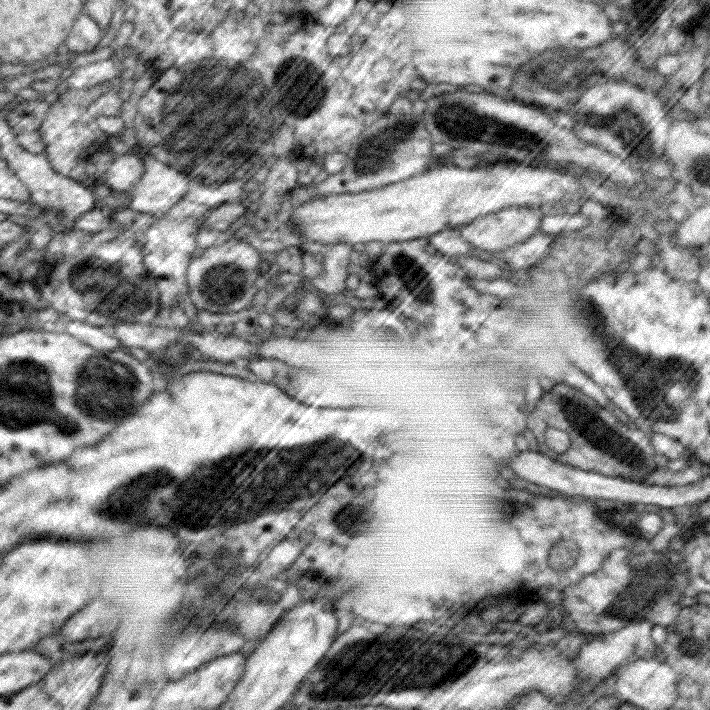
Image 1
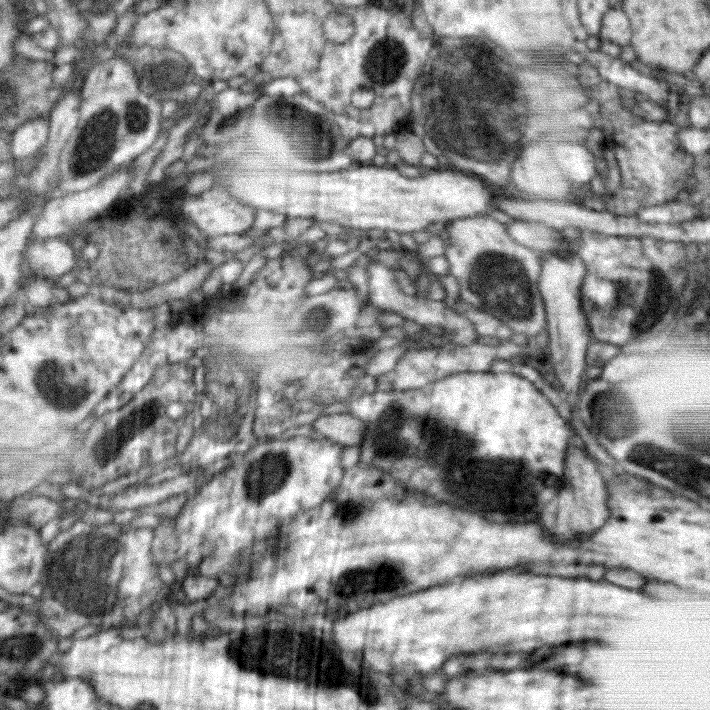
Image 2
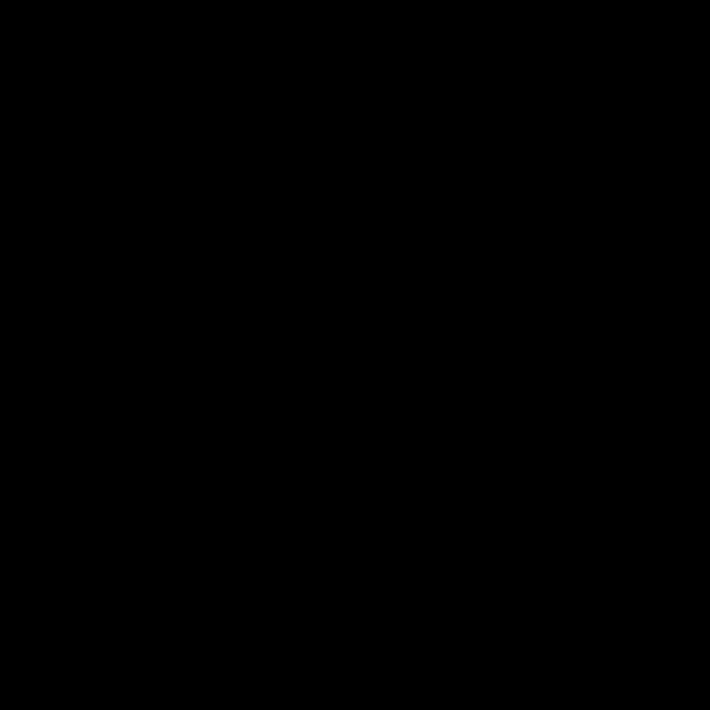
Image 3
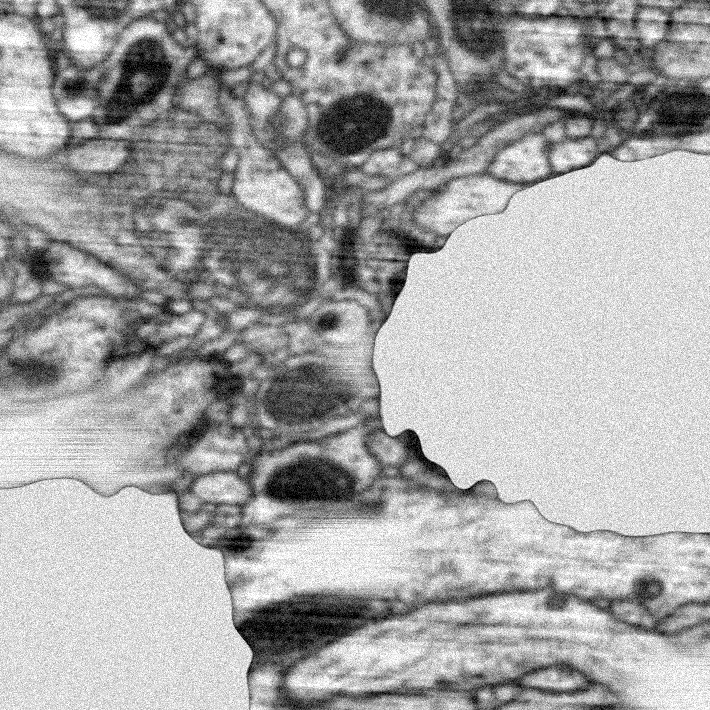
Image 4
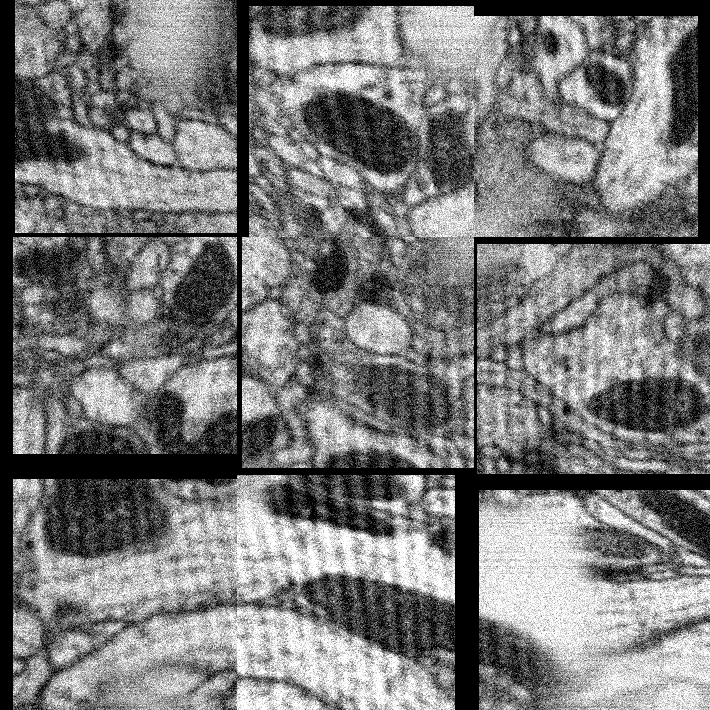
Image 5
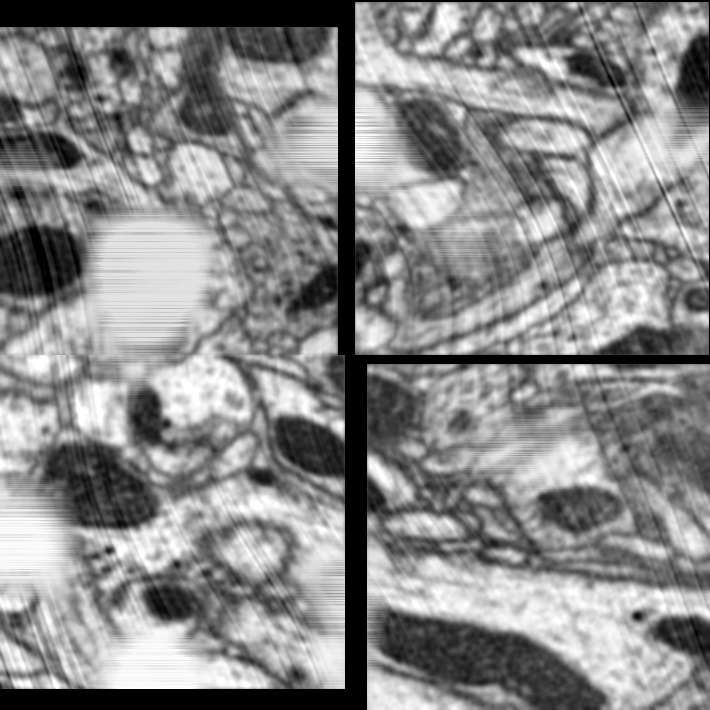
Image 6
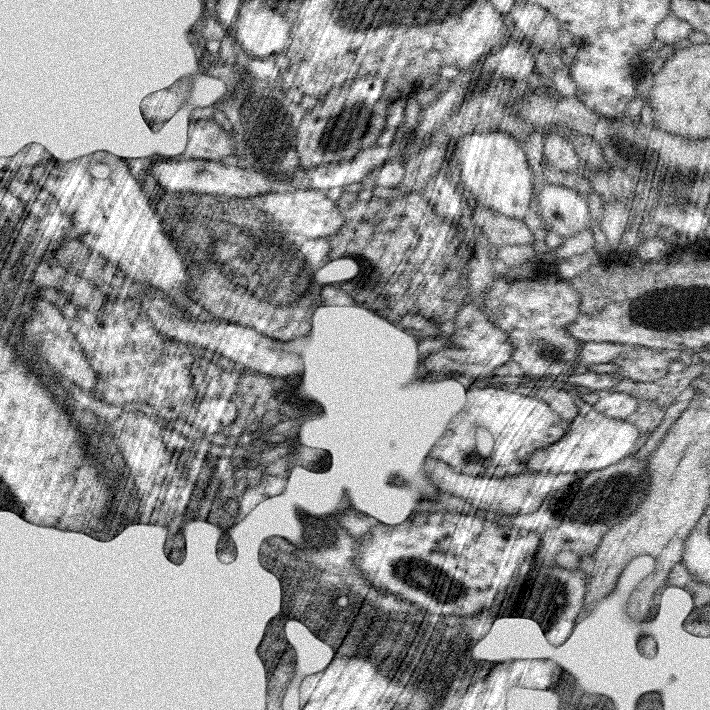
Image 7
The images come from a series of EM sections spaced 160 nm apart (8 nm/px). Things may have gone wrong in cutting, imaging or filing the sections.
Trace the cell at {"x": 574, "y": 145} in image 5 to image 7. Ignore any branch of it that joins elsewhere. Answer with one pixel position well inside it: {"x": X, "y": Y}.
{"x": 203, "y": 140}

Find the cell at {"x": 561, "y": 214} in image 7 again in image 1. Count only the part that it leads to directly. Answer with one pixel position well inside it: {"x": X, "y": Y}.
{"x": 124, "y": 173}

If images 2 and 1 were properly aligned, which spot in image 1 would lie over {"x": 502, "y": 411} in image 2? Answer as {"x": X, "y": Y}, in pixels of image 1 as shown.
{"x": 218, "y": 410}

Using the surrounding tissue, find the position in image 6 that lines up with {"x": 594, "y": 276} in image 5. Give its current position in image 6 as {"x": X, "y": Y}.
{"x": 602, "y": 250}

